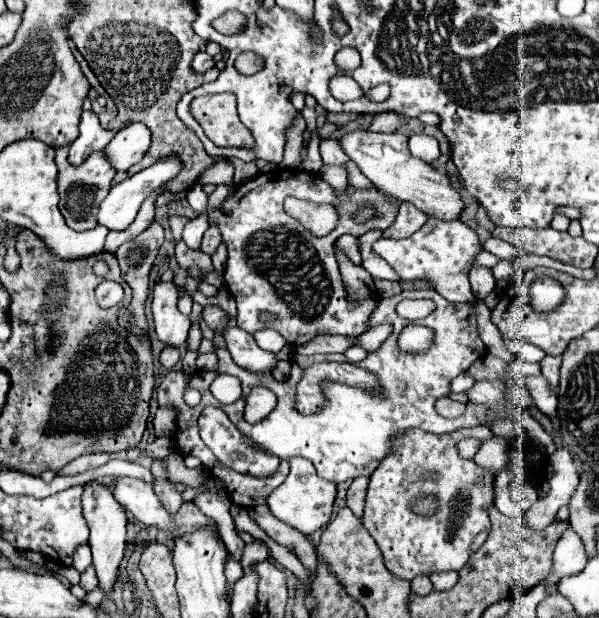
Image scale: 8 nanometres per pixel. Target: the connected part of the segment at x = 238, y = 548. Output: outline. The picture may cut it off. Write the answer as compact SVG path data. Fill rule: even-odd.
M197 494L195 504L201 508L201 512L205 512L207 516L211 516L211 518L217 522L225 546L227 546L229 552L233 552L233 556L239 560L241 554L243 554L245 542L243 542L243 540L237 536L237 532L235 532L233 518L231 518L231 514L229 514L231 502L229 502L227 494L223 494L223 498L211 498L209 494Z

